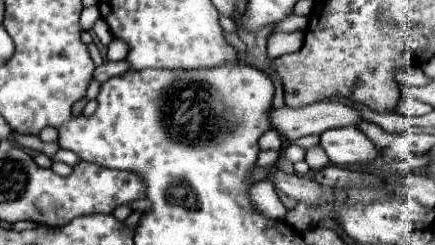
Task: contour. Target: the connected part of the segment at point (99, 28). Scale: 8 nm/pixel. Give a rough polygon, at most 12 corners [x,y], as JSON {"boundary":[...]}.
{"boundary":[[102,18],[94,24],[96,38],[108,46],[110,44],[110,28]]}

